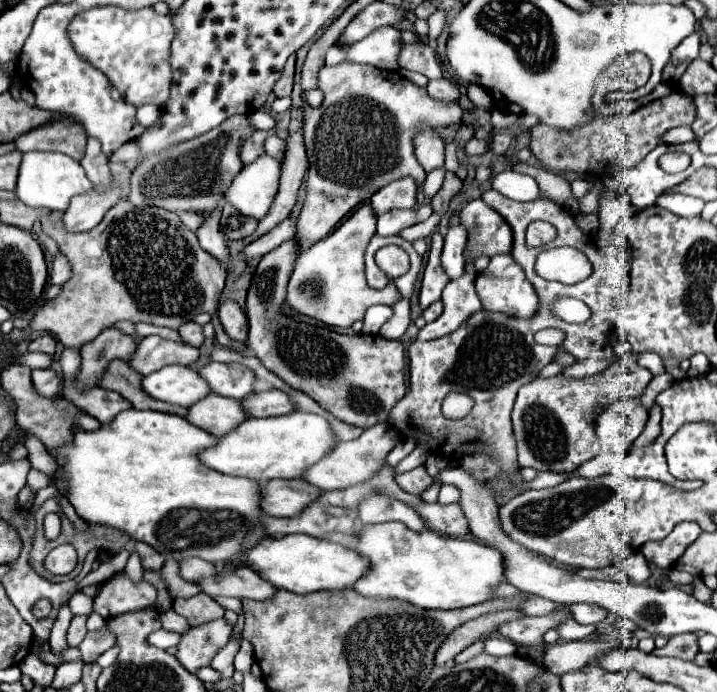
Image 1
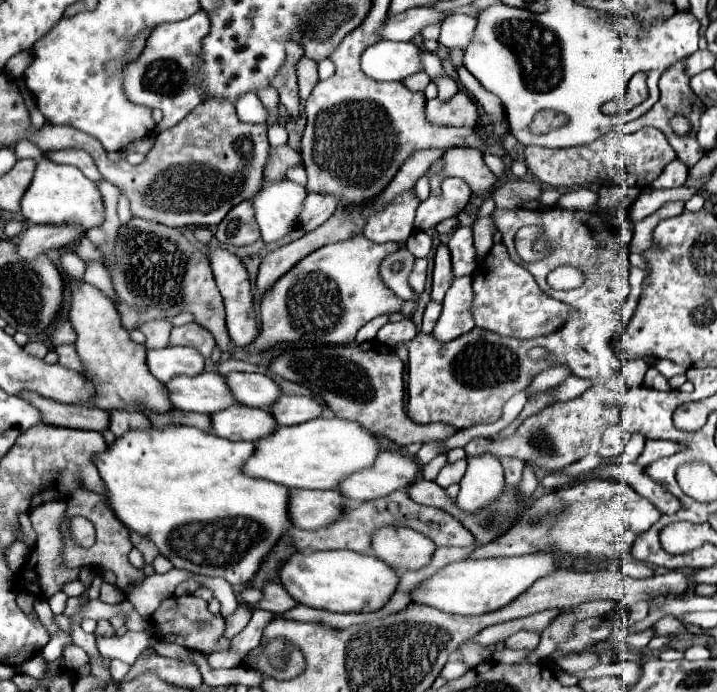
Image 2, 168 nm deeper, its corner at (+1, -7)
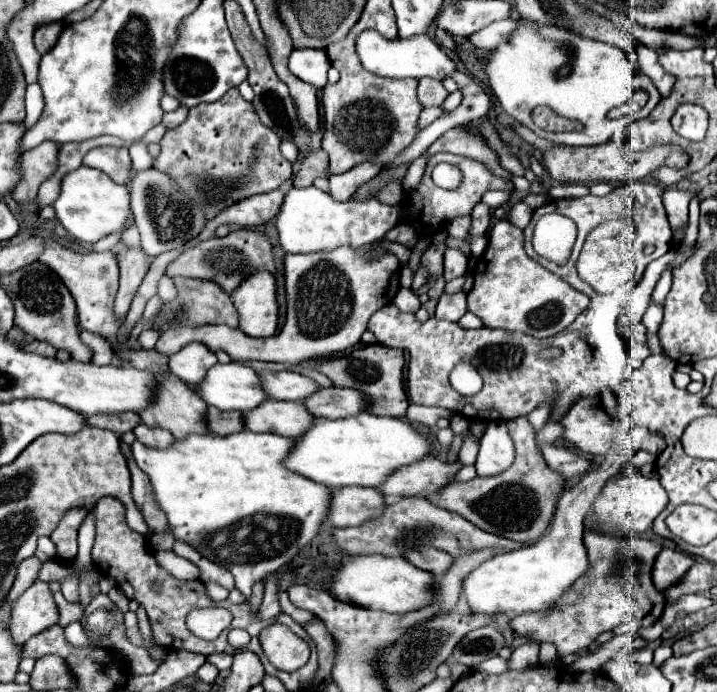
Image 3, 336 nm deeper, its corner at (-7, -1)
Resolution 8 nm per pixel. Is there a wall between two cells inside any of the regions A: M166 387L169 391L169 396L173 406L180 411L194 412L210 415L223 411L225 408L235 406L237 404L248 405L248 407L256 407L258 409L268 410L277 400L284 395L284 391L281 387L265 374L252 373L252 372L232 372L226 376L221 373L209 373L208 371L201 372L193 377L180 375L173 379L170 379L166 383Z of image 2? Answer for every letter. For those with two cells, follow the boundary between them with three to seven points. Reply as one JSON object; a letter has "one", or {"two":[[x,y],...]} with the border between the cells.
{"A":{"two":[[226,376],[226,385],[238,403]]}}

